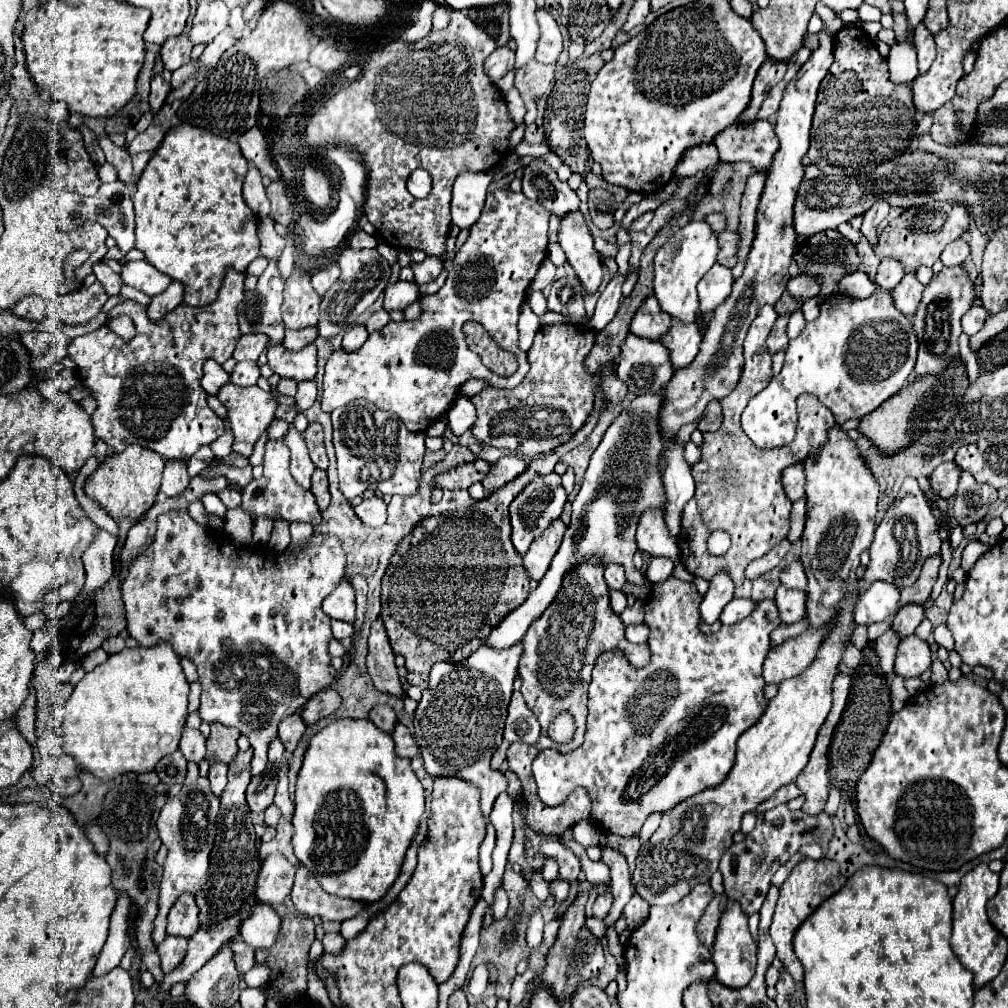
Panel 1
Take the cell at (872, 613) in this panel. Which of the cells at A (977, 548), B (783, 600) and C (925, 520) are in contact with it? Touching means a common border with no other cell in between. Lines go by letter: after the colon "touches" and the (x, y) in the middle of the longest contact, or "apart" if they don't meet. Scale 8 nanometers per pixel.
A: apart
B: apart
C: touches (884, 580)

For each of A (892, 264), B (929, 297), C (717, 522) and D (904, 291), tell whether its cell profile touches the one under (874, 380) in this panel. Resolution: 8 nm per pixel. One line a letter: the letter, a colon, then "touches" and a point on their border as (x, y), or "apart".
A: touches (884, 287)
B: touches (917, 343)
C: touches (797, 417)
D: touches (898, 309)

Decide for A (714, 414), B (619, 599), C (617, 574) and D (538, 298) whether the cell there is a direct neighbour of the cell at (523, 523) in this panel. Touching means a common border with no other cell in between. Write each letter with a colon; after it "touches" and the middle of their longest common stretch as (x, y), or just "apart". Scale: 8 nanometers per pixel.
A: apart
B: apart
C: apart
D: apart

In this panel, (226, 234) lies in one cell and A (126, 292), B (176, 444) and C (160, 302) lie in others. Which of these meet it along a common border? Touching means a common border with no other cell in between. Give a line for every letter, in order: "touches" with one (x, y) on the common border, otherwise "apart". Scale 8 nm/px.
A: apart
B: touches (218, 289)
C: touches (182, 286)

